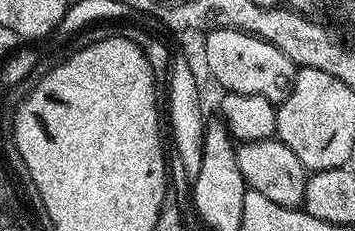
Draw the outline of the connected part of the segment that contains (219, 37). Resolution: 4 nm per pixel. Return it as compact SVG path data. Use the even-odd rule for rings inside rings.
M214 28L205 33L206 68L214 75L216 83L226 92L260 94L274 105L281 104L294 85L296 66L283 52L268 42L240 30Z

